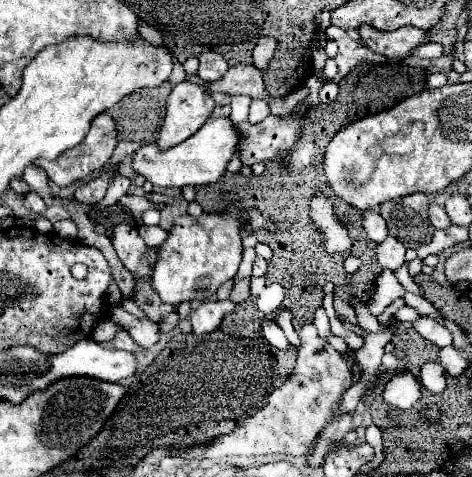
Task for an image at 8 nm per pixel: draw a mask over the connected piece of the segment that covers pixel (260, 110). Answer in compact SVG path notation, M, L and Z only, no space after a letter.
M254 100L252 106L250 106L250 122L256 124L256 122L262 122L266 116L270 114L270 106L266 100Z

